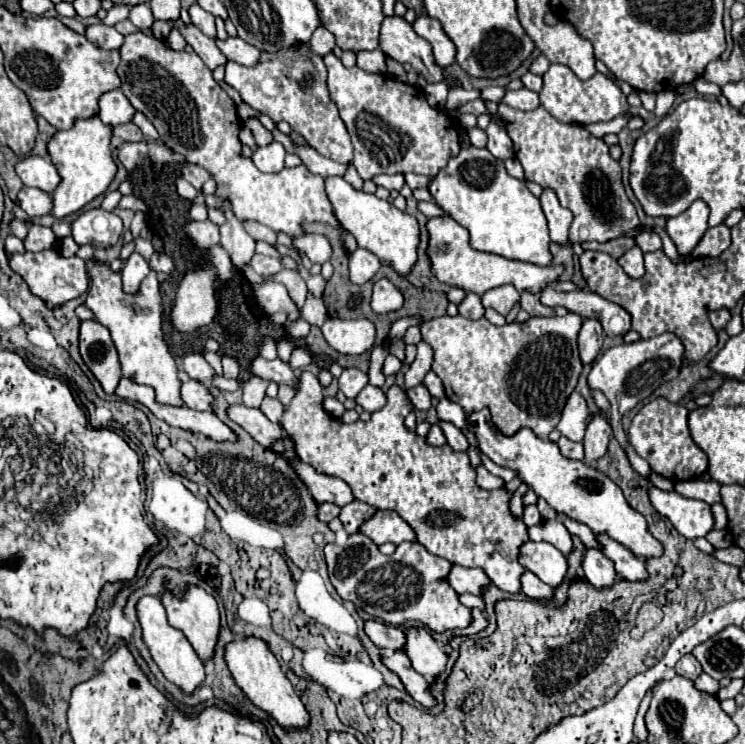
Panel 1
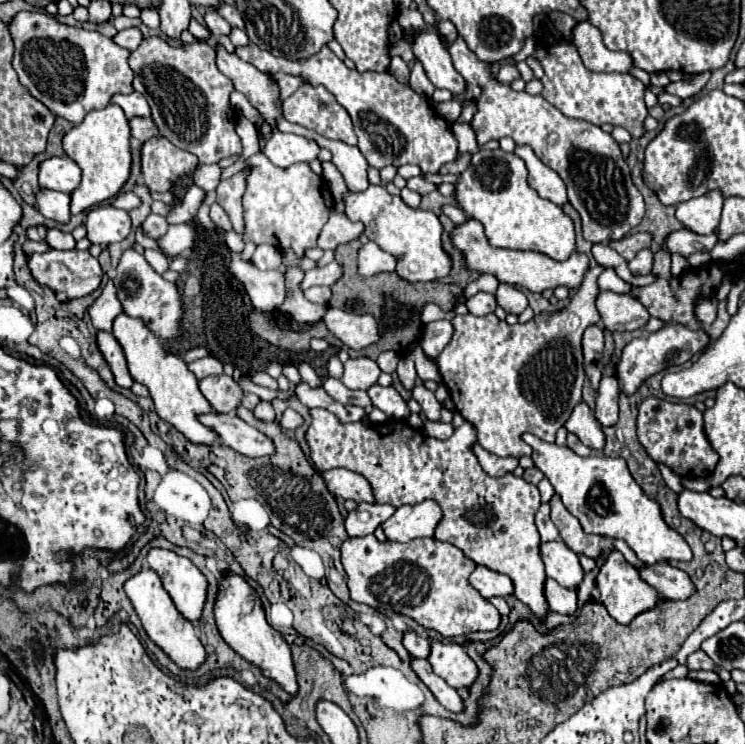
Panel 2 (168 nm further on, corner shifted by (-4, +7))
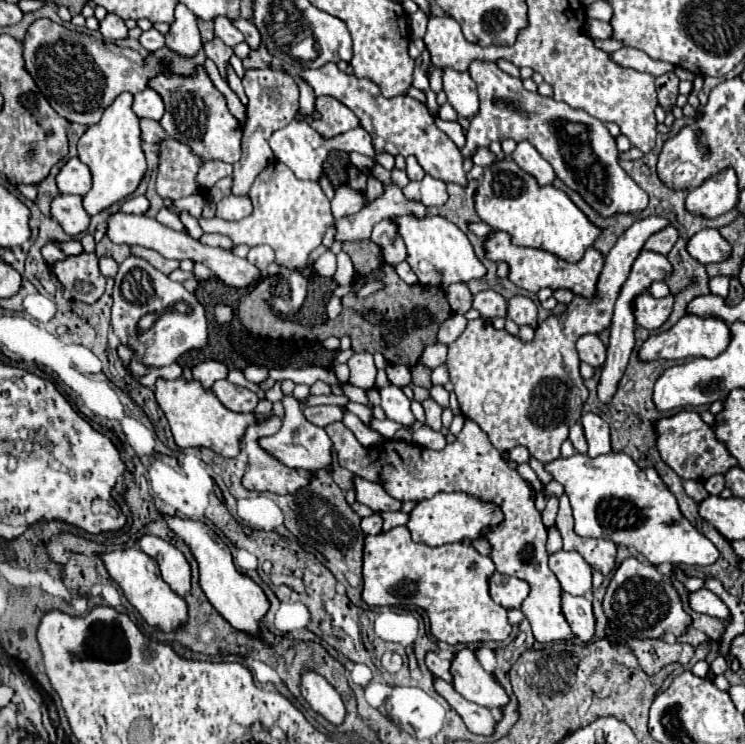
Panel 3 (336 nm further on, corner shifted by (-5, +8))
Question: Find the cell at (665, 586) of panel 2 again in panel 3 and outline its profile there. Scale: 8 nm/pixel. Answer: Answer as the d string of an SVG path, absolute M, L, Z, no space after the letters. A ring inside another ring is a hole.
M701 588L697 592L689 592L687 600L695 612L703 612L703 614L709 614L715 618L725 618L725 614L729 614L727 606L707 588Z

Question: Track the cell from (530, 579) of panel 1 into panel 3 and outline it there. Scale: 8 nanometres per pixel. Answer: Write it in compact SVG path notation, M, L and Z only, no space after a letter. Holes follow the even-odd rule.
M561 592L561 606L573 634L581 642L589 642L593 638L593 628L595 628L595 618L591 612L591 598L571 596L571 594Z

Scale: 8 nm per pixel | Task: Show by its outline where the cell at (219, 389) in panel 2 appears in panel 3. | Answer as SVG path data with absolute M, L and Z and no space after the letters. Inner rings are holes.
M217 380L211 390L221 400L221 404L233 412L253 412L259 402L259 396L255 392L235 386L227 380Z

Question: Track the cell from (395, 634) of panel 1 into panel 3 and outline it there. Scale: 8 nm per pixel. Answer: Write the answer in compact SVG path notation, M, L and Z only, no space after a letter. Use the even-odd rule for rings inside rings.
M427 652L427 656L425 656L425 664L427 664L427 668L429 668L435 676L439 676L439 678L451 682L449 660L443 660L437 652Z

